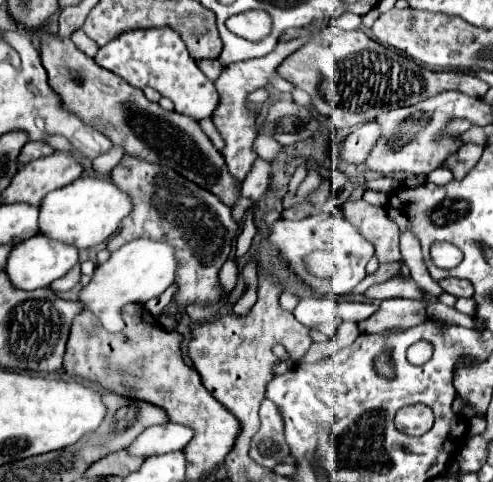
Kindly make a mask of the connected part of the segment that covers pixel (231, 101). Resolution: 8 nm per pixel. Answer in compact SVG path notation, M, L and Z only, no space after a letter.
M313 34L309 36L303 36L303 38L295 38L295 40L289 40L289 42L279 42L275 46L273 52L269 52L267 56L263 58L251 58L251 60L243 60L243 62L235 62L235 64L229 64L223 74L217 78L215 82L215 88L219 92L219 106L215 108L211 120L215 124L215 128L221 132L221 136L225 138L225 150L223 150L223 158L225 158L225 164L231 172L233 178L245 178L247 172L251 170L251 164L253 160L257 158L255 152L253 152L253 142L255 142L255 118L249 114L249 108L247 108L247 94L253 92L255 88L263 88L269 78L275 74L277 66L289 56L293 54L295 50L299 50L303 44L307 44L307 40L311 40Z

